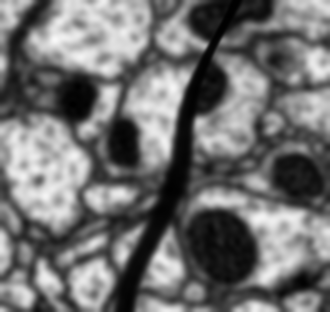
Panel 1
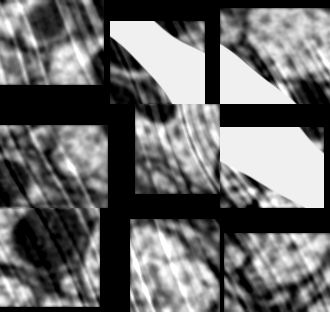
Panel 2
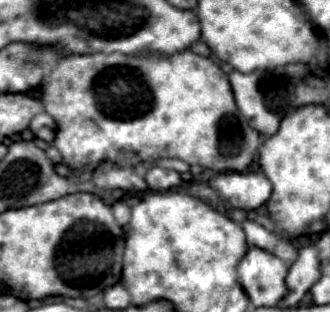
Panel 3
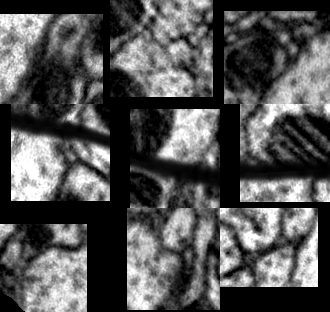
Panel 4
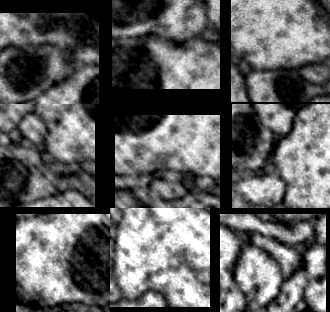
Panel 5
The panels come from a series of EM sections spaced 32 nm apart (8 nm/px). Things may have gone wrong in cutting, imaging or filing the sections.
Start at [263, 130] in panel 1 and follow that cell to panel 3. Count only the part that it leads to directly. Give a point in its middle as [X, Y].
[43, 127]

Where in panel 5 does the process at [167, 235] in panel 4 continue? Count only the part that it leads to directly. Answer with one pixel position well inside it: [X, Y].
[261, 190]

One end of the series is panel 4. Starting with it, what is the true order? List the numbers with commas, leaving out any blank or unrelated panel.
4, 5, 2, 1, 3

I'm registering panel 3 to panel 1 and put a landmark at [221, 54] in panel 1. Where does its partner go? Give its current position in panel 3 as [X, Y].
[96, 57]

